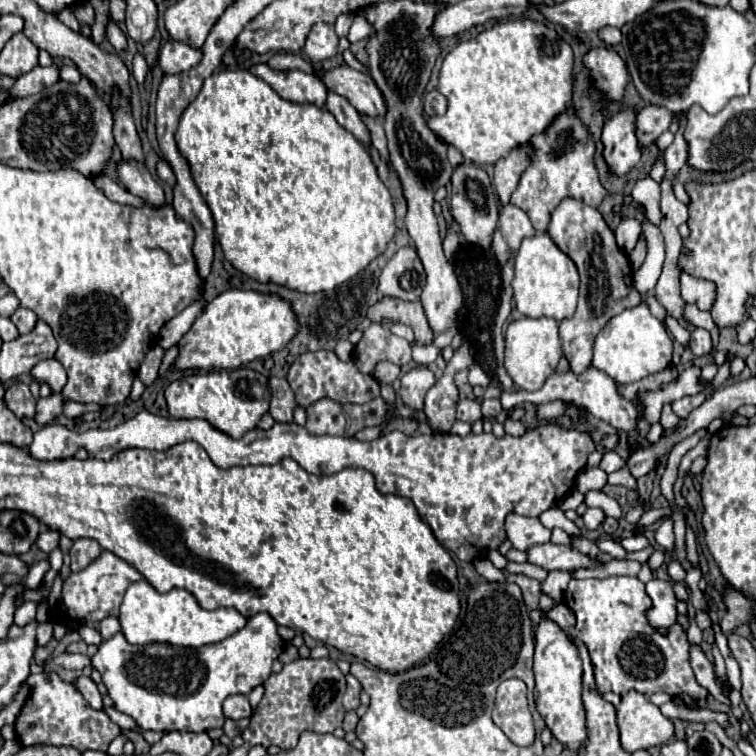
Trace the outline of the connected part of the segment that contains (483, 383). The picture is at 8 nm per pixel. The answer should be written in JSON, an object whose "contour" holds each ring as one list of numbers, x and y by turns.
{"contour":[[472,365,470,367,470,373,468,373,468,379,470,379,470,385,480,385,480,387,488,387,490,379,486,373,482,373,482,369,478,365]]}

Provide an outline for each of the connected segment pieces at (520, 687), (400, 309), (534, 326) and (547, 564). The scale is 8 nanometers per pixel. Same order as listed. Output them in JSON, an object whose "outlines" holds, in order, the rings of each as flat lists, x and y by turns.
{"outlines":[[[506,679,497,687,494,711,494,723,504,731,504,735,518,747,530,747,534,743,534,723,526,703,526,685,520,679]],[[384,297,374,307,370,307,368,319,374,323,390,321,390,323,404,323,404,325,412,327,418,345,432,345,432,341,434,341,434,333,430,331,430,325,426,321,420,301,408,303,402,299]],[[522,317,508,325,504,365,508,375,520,389,538,391,544,385,544,381,554,373,560,357,562,357,562,341,558,335,558,323,554,319]],[[542,543,528,549,528,561,544,567,546,571,574,571,580,567,592,569,600,565,598,559,592,559,580,551,574,551,566,545,554,545,554,543]]]}

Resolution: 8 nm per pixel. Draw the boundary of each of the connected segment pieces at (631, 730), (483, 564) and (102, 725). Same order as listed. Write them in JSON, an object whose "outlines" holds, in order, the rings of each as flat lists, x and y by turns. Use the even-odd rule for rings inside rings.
{"outlines":[[[630,691,624,695,616,711,620,741,628,753,662,745,674,735,674,723,642,693]],[[474,559,474,567,476,567,476,571,484,577,484,579,488,579,488,581,498,581,498,583,504,583,506,581,506,575,504,575,504,571,500,571,500,569,496,569,488,559]],[[38,673,28,677,30,685,30,697,26,705,22,707,14,729,16,739,20,745,36,745,36,743,50,743,50,745,70,745,80,749,82,753,88,749,94,751,106,751,108,745,122,733,116,723,110,721,110,717,104,711,94,711,82,697,82,693,70,685,64,683,56,673]]]}

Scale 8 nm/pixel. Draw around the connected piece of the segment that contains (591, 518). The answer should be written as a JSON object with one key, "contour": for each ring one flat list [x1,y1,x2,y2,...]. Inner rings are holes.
{"contour":[[586,509,582,519,584,519,584,525,594,531,604,521,604,511,602,509]]}

